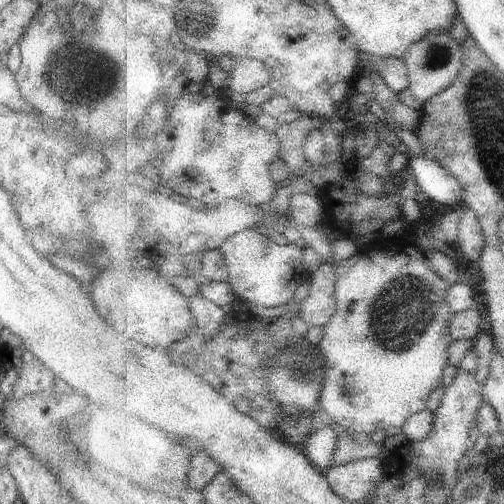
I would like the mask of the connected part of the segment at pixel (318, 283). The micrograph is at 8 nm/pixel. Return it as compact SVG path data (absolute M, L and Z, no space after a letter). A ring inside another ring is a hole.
M323 261L318 270L311 273L311 288L303 298L298 314L302 320L313 326L330 324L338 312L336 263Z

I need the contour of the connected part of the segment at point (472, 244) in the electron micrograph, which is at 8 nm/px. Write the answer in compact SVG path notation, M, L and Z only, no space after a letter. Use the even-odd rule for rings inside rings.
M466 209L458 224L458 246L469 262L479 262L485 250L485 238L478 218L472 209Z

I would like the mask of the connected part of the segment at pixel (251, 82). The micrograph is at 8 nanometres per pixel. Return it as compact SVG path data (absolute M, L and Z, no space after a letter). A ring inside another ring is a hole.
M244 59L234 70L228 72L227 88L238 93L249 93L266 86L270 72L266 64L256 59Z

